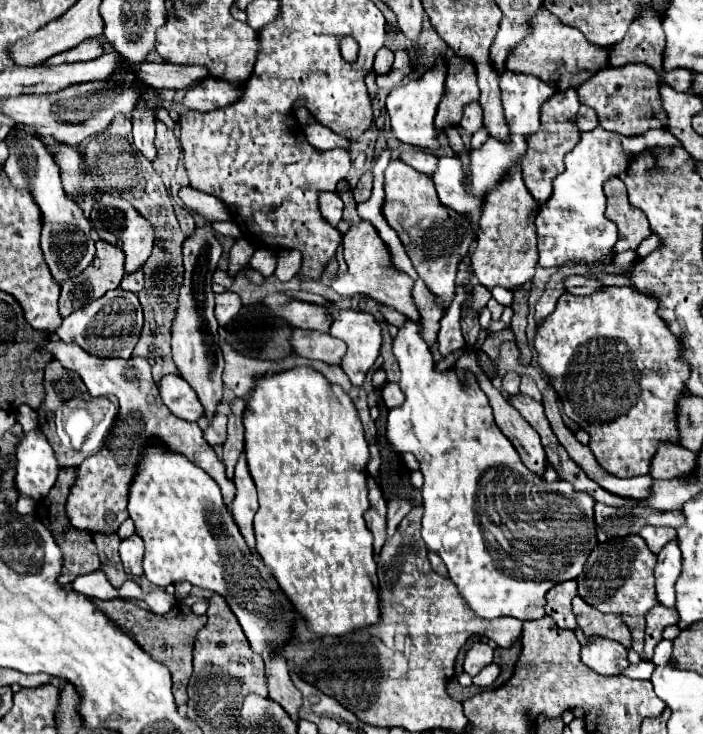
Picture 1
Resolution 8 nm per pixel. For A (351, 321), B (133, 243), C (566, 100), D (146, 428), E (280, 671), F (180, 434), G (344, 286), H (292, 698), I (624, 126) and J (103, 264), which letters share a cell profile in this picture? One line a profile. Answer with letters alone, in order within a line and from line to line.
A
B
C
D F
E H
G
I
J

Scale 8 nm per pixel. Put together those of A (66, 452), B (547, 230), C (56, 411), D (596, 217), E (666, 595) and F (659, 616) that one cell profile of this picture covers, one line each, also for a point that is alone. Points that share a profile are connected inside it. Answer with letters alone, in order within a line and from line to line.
A C
B D
E
F

